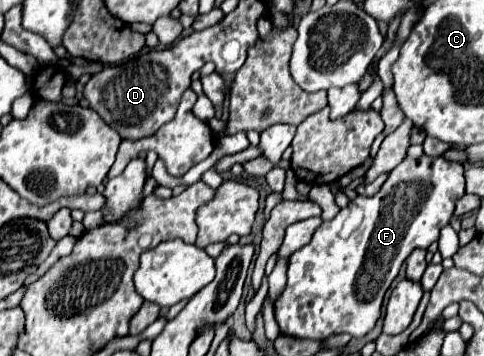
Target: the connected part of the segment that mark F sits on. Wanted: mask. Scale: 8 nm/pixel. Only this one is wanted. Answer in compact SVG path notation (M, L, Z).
M405 158L389 172L389 178L375 196L357 196L333 220L323 222L311 242L289 258L287 286L275 300L275 320L283 336L325 340L335 334L365 336L381 316L381 304L391 282L397 278L401 264L415 250L427 250L439 240L439 232L449 224L455 202L465 194L463 164L445 158Z

